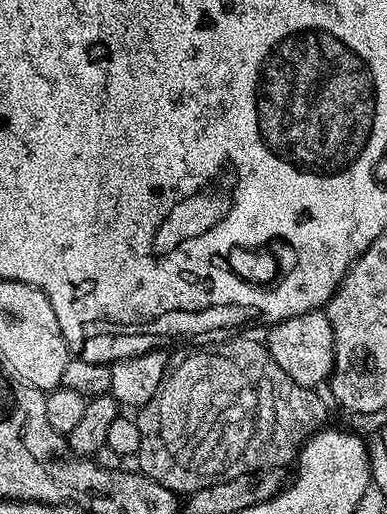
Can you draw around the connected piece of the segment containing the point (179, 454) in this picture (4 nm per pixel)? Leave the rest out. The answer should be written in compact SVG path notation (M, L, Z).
M227 338L212 346L191 350L168 369L153 400L138 407L135 423L141 432L138 469L174 494L186 496L209 484L217 484L245 472L287 468L298 459L299 449L318 430L324 429L327 406L310 386L297 384L255 338Z

